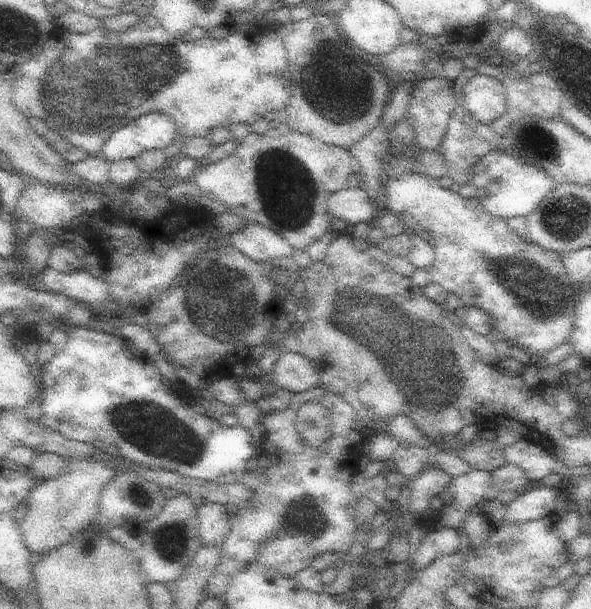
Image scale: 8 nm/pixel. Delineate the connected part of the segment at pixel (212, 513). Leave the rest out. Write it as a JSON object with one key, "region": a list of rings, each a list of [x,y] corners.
{"region":[[[211,501],[201,505],[197,513],[202,544],[221,549],[231,531],[230,514],[223,504]]]}

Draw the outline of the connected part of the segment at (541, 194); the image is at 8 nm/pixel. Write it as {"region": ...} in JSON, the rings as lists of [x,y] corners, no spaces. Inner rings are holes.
{"region":[[[495,149],[484,155],[476,165],[472,184],[476,186],[476,197],[486,212],[496,215],[504,220],[516,216],[528,216],[532,210],[544,202],[550,188],[554,188],[554,182],[544,176],[544,168],[540,164],[530,162],[528,166],[524,160],[518,160],[518,154],[502,152]]]}

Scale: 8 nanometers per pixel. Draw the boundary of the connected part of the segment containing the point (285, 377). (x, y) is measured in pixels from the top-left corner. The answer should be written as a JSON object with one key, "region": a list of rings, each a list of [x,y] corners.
{"region":[[[286,352],[278,357],[272,373],[271,390],[286,388],[294,393],[318,388],[321,383],[322,366],[308,356]]]}

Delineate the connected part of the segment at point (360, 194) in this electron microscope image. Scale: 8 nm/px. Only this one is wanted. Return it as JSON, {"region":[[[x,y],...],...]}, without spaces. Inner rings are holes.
{"region":[[[363,185],[343,188],[328,198],[326,206],[332,218],[340,218],[354,224],[370,222],[371,218],[381,216],[384,211],[383,203],[374,204]]]}

